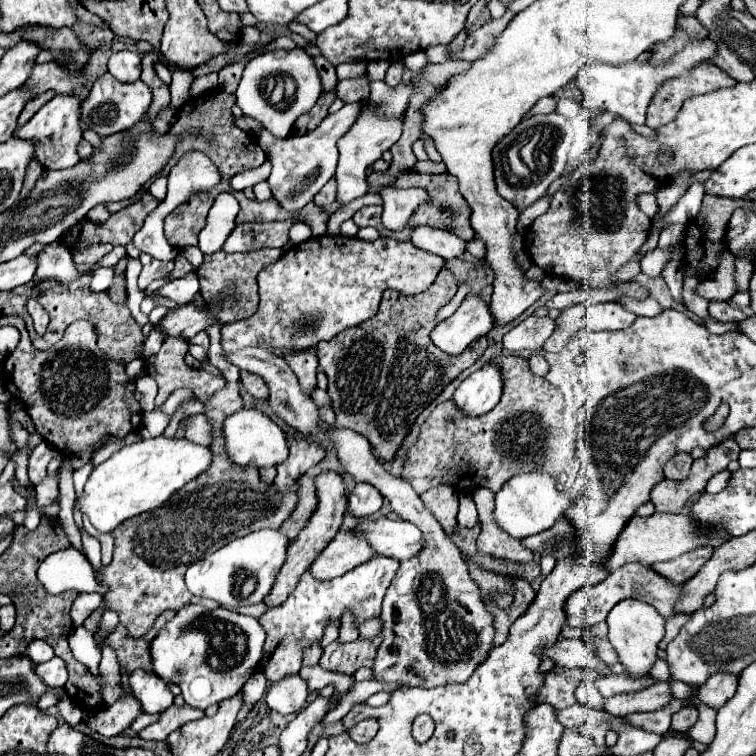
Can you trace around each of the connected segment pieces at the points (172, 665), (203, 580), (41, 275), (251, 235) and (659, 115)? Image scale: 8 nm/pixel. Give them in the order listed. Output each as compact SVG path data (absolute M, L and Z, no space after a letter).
M186 604L174 614L170 624L164 624L162 632L150 644L154 674L164 682L180 686L184 702L192 708L206 710L210 704L218 704L230 696L236 696L246 680L254 674L266 640L264 628L252 616L242 616L224 608L212 614L214 624L196 624L202 614L198 604Z
M258 530L244 538L236 538L204 560L194 562L186 572L186 586L192 594L212 598L222 606L258 604L270 592L276 574L286 560L288 546L290 538L278 530Z
M62 240L50 244L44 252L38 254L38 270L36 270L34 282L46 280L46 278L72 282L80 276L82 274L76 270L76 266L72 262L72 256L70 256L70 250Z
M292 216L280 222L254 222L238 224L228 236L224 252L252 252L260 248L284 248L288 242L288 230L300 222L300 216Z
M704 62L696 66L694 70L686 72L684 76L666 82L654 100L650 102L648 114L646 114L646 126L650 128L660 128L662 124L668 124L676 118L678 110L682 108L684 100L698 96L698 94L708 94L718 88L734 86L736 80L722 74L718 66L712 62Z

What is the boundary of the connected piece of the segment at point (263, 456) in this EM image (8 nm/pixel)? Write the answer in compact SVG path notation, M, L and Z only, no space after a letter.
M242 408L242 410L226 416L226 420L222 424L222 436L226 442L228 458L238 466L256 466L256 468L276 466L282 460L286 460L286 456L288 456L284 432L280 430L278 424L274 424L266 414L262 414L258 410Z

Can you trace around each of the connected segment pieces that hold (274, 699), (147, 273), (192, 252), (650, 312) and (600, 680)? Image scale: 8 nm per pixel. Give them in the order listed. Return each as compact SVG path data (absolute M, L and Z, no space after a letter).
M298 674L284 676L282 680L274 682L266 692L266 704L270 710L280 714L294 714L300 712L308 698L308 684Z
M142 254L140 262L142 262L142 272L140 272L140 278L138 278L138 288L140 290L148 288L154 280L160 280L160 278L168 276L170 270L174 268L174 262L156 260L150 254Z
M188 246L188 248L184 248L180 254L186 256L186 260L188 260L194 268L198 268L198 266L204 262L204 254L200 252L198 246Z
M646 298L642 302L634 302L634 300L620 300L620 304L624 308L628 308L630 312L638 314L638 316L658 316L662 312L662 306L654 300L654 298Z
M608 674L608 676L598 676L598 678L594 680L596 688L600 690L600 694L602 694L604 698L610 698L610 696L622 694L622 692L638 692L638 690L642 690L642 688L648 688L648 686L654 684L654 682L656 682L654 678L634 680L634 678L626 676L626 674L618 674L618 676Z

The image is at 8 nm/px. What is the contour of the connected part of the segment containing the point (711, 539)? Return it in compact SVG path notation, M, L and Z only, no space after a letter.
M652 514L648 518L640 518L634 516L630 518L630 522L626 524L626 528L622 530L622 534L618 536L616 548L608 558L608 570L618 570L620 566L628 564L628 562L640 562L640 564L654 564L660 560L674 560L676 556L690 552L690 548L700 548L700 546L718 546L722 542L726 542L728 536L722 530L712 530L708 532L698 532L696 524L690 522L688 514Z

